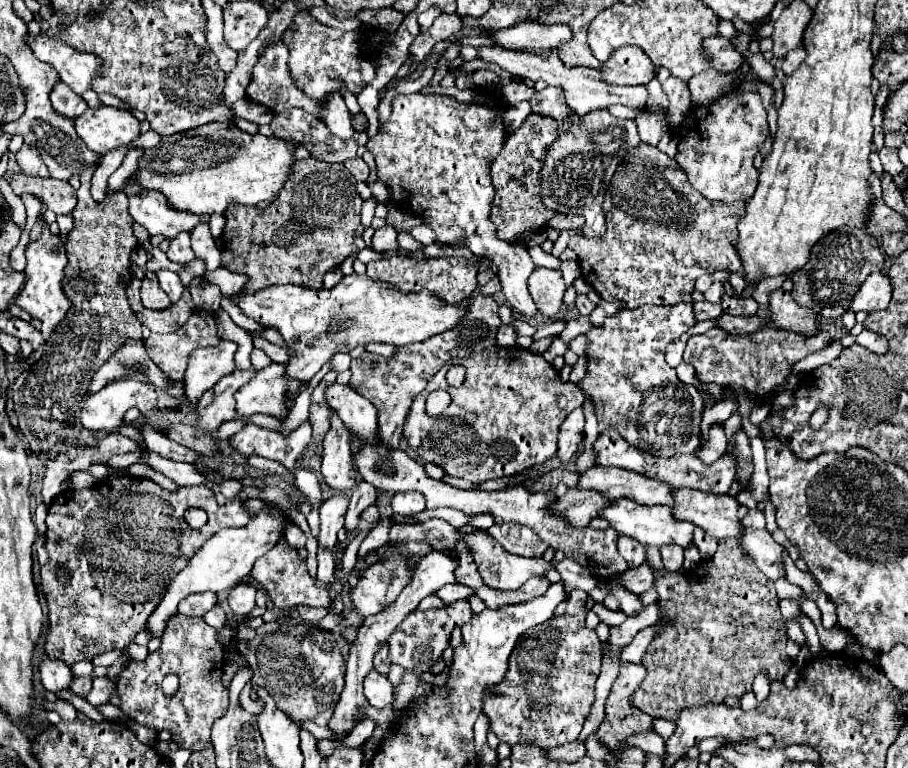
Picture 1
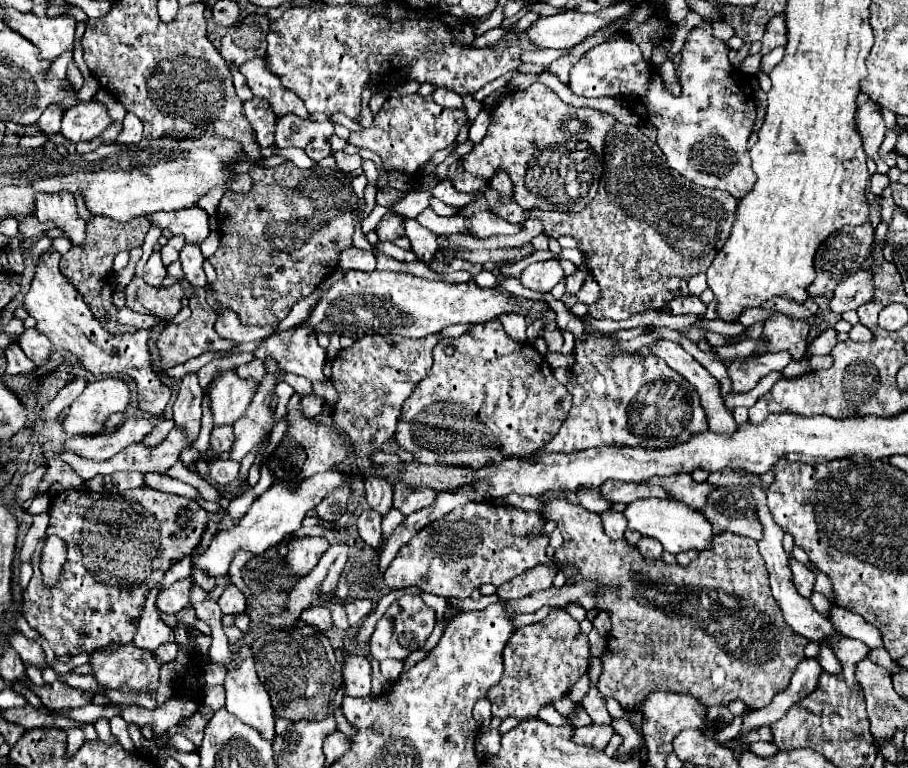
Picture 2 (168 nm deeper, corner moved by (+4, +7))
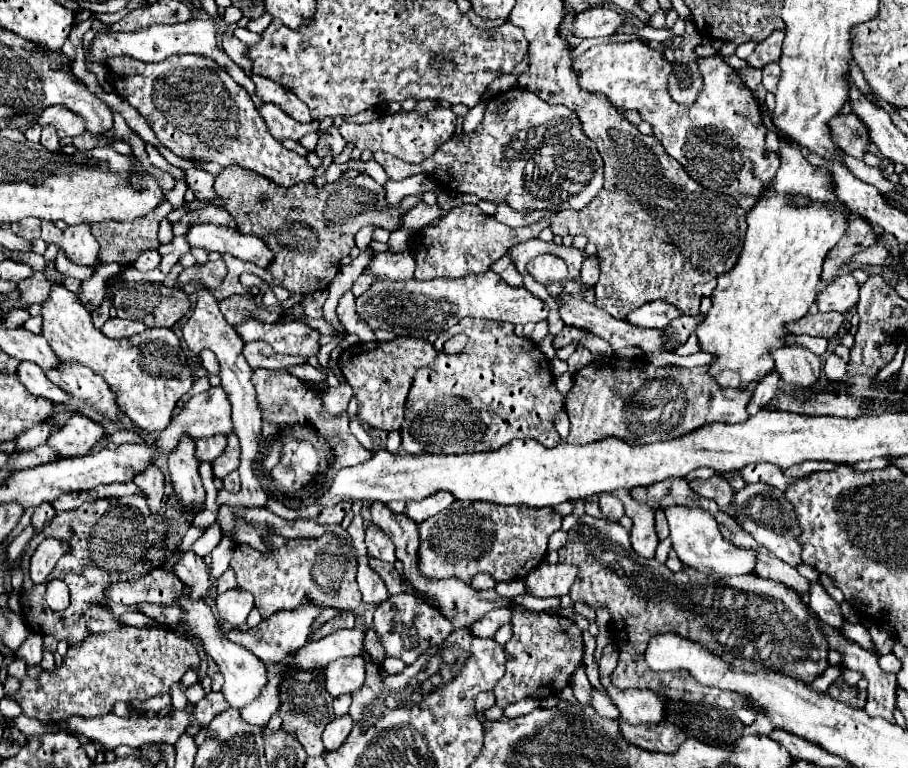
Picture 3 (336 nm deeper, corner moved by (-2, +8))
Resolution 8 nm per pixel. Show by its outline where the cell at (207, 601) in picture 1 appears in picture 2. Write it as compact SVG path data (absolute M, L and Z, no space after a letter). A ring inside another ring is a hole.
M193 578L177 580L173 586L165 588L157 596L157 608L165 614L177 614L189 604L189 592L193 586Z

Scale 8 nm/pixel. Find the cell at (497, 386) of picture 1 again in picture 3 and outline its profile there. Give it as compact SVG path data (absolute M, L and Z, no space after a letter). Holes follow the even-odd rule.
M461 319L451 329L439 333L433 343L439 351L431 367L419 369L413 379L411 395L407 397L405 421L401 427L401 451L403 453L479 453L497 451L513 439L535 439L545 447L557 447L561 441L555 429L555 417L565 409L565 397L555 387L555 377L549 359L529 337L517 337L511 323L499 323L491 319ZM465 333L469 337L463 353L443 353L443 343L455 335Z

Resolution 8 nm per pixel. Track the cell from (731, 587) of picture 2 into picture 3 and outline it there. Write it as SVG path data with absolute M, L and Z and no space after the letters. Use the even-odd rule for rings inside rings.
M579 517L577 525L569 531L567 545L559 549L559 563L567 563L579 569L575 583L571 585L569 597L573 601L585 601L591 609L607 607L611 613L617 637L615 649L619 653L619 663L615 671L611 673L611 683L617 689L651 689L651 691L663 691L665 697L673 701L683 703L709 703L719 705L725 709L739 709L747 707L755 711L755 705L743 697L741 693L721 691L721 689L709 689L707 685L701 685L693 677L689 679L671 679L665 681L663 673L651 671L645 661L645 649L651 637L657 633L679 633L683 639L695 641L707 651L713 651L717 657L721 657L731 667L743 669L743 671L771 671L781 673L791 679L811 683L817 675L821 675L827 669L827 641L823 639L821 631L817 631L817 617L805 607L805 603L779 581L759 577L755 573L749 575L737 575L737 577L719 577L719 575L705 575L695 569L683 569L681 573L673 573L667 565L659 563L657 559L645 559L631 547L629 533L619 523L607 523L605 519L595 517ZM689 687L695 687L695 693L689 693Z

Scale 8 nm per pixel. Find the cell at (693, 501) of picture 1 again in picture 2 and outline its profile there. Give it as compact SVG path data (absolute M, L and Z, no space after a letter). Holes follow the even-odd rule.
M717 488L711 492L703 516L713 524L715 532L733 532L755 542L761 540L761 522L757 520L757 506L747 488Z

